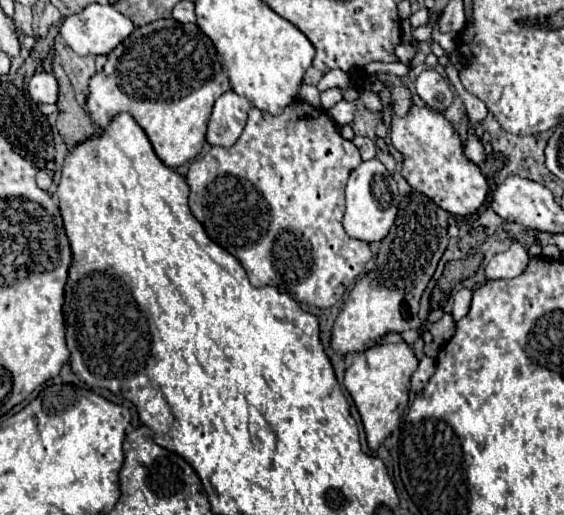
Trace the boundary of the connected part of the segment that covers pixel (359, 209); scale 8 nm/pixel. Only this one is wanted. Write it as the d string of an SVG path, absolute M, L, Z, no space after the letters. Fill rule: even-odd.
M365 160L361 162L347 180L347 190L345 190L345 218L343 218L343 228L351 238L365 240L365 242L375 242L387 236L389 228L395 222L397 214L397 202L395 202L395 180L387 172L387 168L377 160Z

